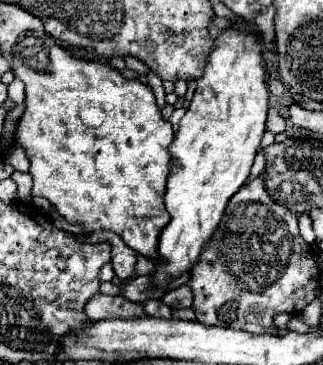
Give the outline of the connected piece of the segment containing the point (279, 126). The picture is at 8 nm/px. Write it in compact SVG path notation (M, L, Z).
M270 108L270 110L268 110L268 126L266 126L266 128L268 128L272 134L284 132L286 124L284 124L284 118L278 114L276 108Z

